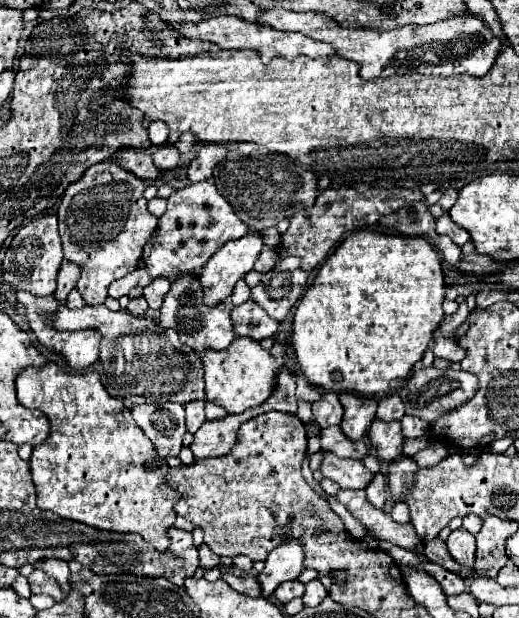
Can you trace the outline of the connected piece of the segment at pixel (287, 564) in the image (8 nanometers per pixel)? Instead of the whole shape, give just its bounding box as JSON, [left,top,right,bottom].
[257,541,303,597]

